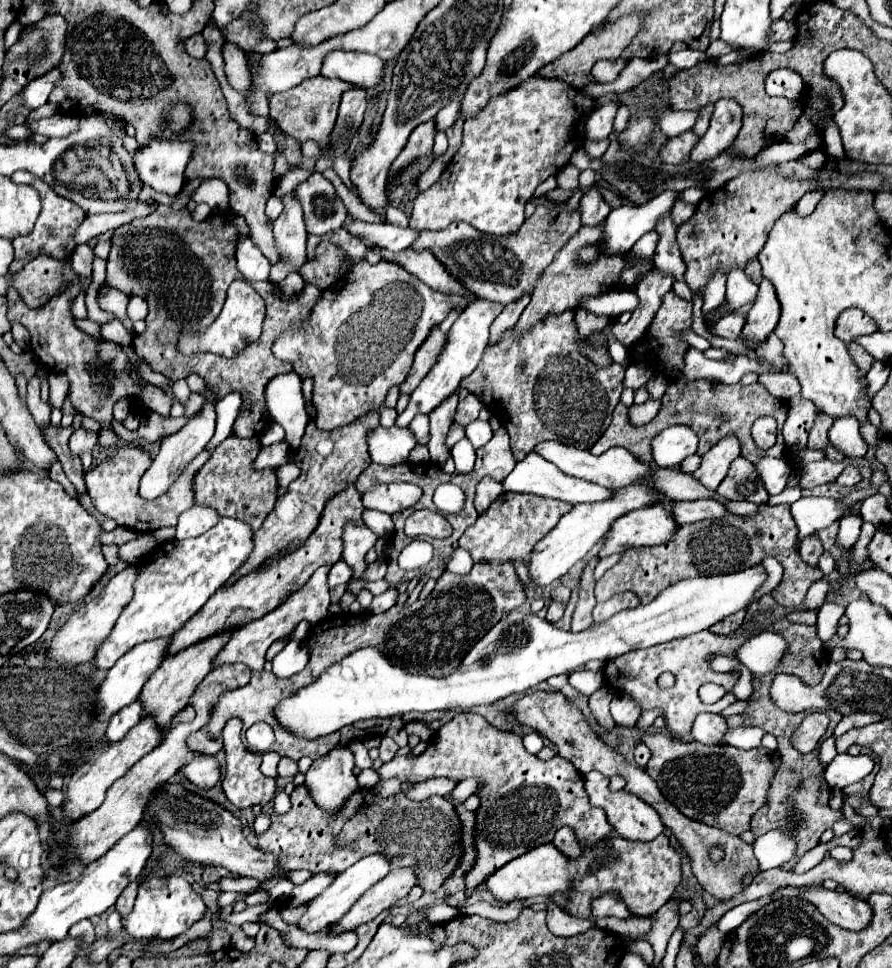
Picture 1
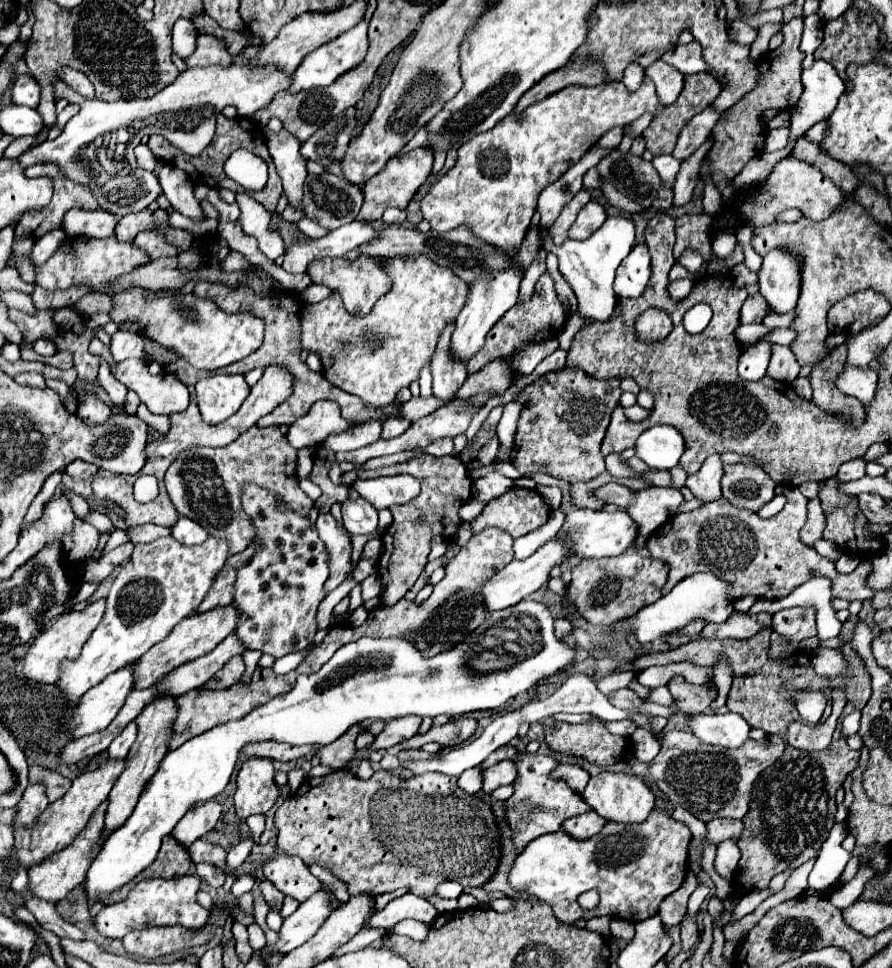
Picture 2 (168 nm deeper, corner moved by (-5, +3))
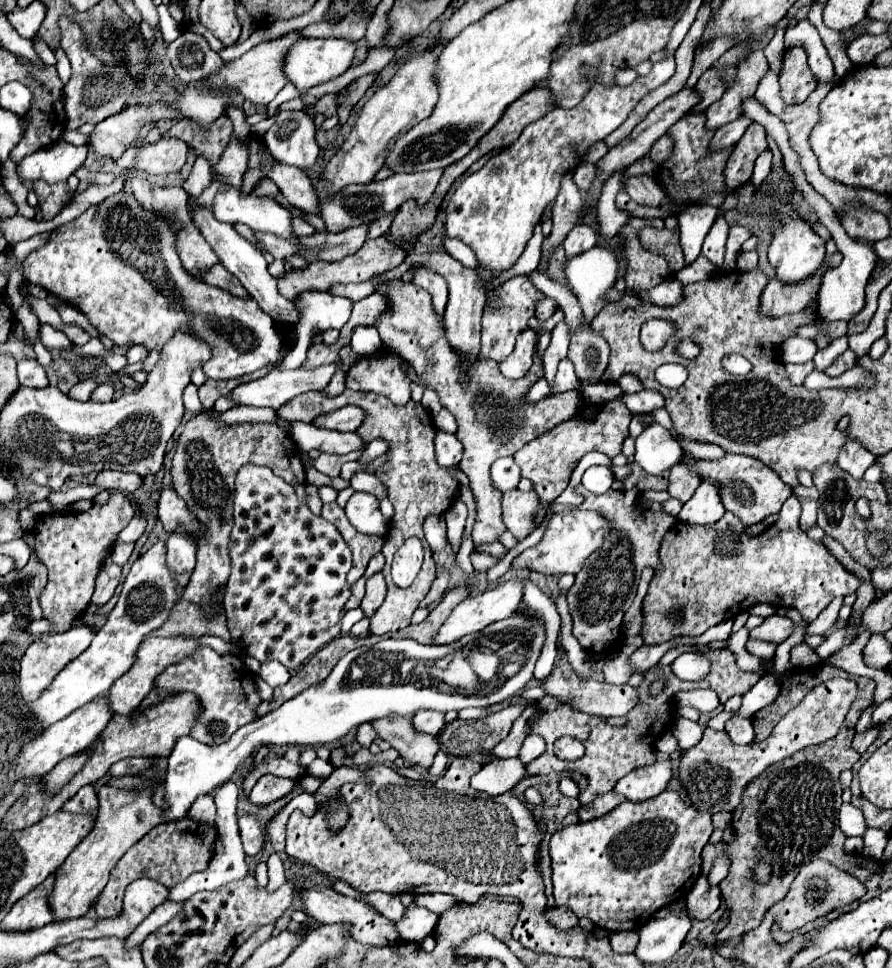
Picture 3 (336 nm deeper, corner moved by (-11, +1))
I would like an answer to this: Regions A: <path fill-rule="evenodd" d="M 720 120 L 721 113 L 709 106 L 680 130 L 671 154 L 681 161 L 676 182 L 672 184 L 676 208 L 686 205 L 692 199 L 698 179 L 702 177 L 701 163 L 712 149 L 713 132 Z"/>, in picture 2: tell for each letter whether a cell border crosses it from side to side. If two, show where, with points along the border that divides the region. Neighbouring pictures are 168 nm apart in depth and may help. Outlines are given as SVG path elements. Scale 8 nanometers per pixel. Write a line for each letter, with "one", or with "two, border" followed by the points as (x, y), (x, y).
A: two, border (712, 136), (708, 136), (681, 161)

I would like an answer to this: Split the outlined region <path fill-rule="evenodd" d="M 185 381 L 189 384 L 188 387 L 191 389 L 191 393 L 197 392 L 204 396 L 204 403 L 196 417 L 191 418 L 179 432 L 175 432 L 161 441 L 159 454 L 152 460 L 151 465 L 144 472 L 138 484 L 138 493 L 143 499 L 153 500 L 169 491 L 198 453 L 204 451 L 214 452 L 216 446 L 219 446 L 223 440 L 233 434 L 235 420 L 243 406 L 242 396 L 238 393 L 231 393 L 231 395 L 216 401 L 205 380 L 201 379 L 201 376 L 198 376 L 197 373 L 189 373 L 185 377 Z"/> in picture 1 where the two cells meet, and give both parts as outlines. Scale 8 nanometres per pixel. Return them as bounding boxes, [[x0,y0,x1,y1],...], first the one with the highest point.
[[138,373,216,500],[204,393,242,452]]

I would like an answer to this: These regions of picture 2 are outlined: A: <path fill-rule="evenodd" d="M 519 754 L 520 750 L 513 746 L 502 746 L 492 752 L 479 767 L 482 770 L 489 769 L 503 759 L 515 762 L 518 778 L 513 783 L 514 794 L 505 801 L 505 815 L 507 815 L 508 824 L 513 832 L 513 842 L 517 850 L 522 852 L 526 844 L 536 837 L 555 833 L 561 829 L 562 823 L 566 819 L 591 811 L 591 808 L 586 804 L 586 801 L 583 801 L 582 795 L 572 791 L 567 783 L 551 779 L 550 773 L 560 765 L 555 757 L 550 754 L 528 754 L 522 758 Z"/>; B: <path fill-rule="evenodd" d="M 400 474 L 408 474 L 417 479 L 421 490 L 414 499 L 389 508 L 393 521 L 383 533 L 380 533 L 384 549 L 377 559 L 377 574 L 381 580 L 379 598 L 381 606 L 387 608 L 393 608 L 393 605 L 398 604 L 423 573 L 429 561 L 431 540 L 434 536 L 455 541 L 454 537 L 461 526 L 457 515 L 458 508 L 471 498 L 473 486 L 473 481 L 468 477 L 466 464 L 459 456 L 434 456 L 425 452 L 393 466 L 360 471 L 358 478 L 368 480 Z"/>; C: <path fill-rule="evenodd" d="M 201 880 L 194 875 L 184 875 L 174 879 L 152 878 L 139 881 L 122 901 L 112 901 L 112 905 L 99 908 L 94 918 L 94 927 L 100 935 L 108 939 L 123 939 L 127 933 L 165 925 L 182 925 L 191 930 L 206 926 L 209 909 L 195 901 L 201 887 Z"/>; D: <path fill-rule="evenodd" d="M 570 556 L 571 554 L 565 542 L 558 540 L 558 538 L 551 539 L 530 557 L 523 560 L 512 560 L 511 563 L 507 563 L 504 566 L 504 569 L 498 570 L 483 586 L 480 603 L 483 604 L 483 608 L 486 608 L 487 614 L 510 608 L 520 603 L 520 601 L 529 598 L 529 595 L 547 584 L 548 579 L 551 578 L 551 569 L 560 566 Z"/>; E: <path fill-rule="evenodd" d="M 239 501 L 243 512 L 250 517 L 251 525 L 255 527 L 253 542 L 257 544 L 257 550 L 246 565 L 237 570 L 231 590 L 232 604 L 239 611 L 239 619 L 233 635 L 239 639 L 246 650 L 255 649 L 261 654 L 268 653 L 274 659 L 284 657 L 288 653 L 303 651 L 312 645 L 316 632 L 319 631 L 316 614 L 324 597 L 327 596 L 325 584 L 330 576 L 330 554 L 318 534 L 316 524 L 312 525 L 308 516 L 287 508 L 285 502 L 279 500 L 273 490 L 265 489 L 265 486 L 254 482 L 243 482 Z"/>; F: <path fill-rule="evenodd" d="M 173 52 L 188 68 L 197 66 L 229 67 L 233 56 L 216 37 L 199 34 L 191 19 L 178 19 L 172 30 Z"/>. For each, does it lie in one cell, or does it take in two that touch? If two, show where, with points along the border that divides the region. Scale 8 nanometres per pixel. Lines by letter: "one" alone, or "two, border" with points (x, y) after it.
A: one
B: one
C: one
D: one
E: one
F: two, border (198, 33), (195, 39), (194, 50), (182, 59)

